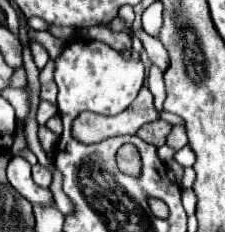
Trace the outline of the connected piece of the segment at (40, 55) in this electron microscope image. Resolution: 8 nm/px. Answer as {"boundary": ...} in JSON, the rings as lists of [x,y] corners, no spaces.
{"boundary":[[[31,41],[31,53],[33,53],[33,61],[35,61],[37,69],[41,71],[41,69],[47,65],[47,61],[49,61],[47,51],[45,51],[37,41]]]}

